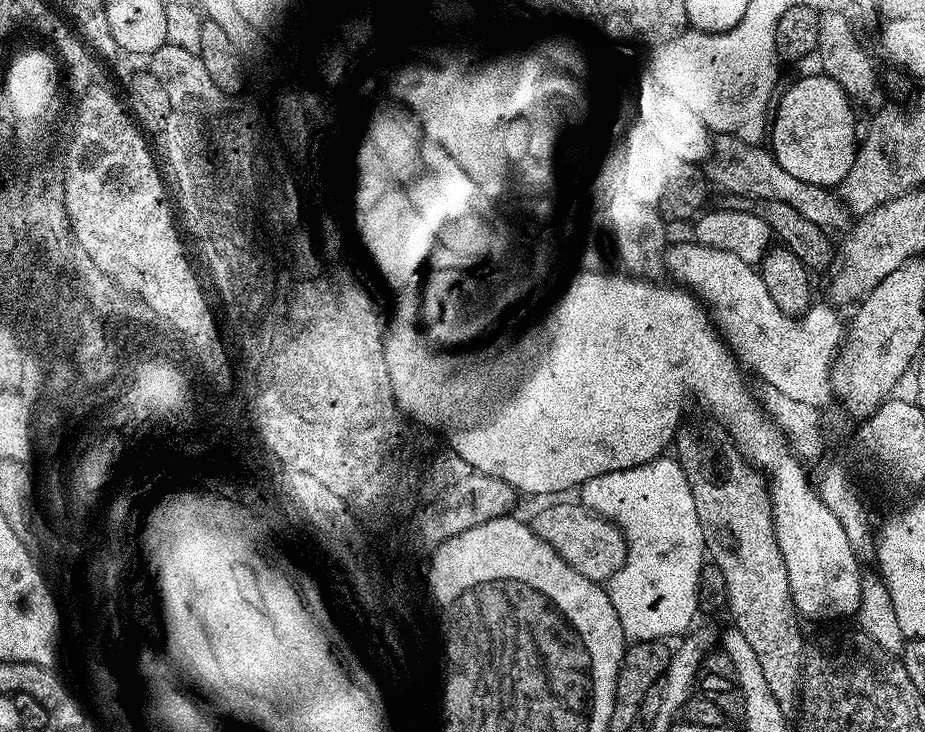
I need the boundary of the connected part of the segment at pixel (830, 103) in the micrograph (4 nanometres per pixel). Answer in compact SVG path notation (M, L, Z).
M817 74L817 76L802 77L797 84L789 88L784 97L782 96L775 105L774 119L770 124L771 153L787 173L802 179L803 182L817 184L827 190L839 186L854 166L858 147L856 116L852 113L851 102L848 101L851 100L849 93L844 92L842 86L838 86L838 82L834 82L830 77Z

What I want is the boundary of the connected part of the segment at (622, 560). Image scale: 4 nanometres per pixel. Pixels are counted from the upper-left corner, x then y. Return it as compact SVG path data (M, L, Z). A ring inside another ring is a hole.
M587 507L566 508L552 516L540 516L534 520L534 531L547 544L554 546L568 564L591 580L611 581L628 566L628 540L622 529Z

